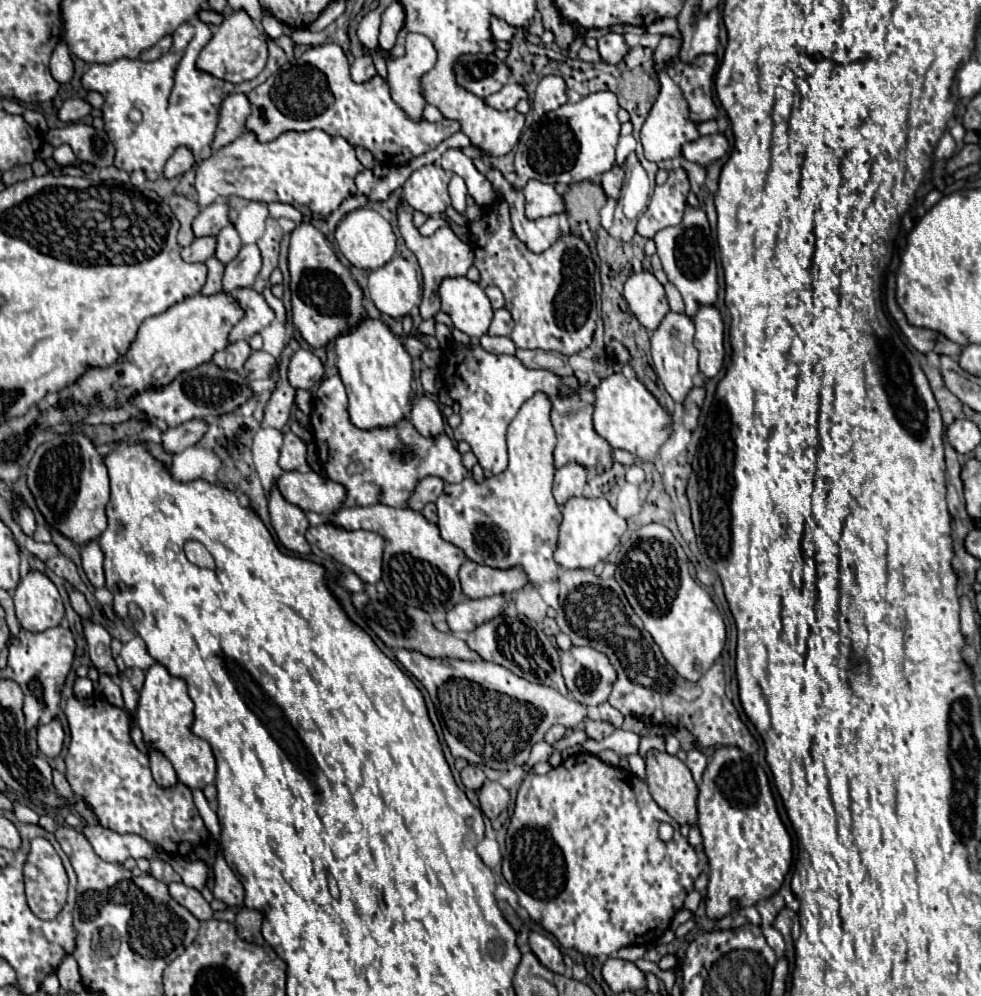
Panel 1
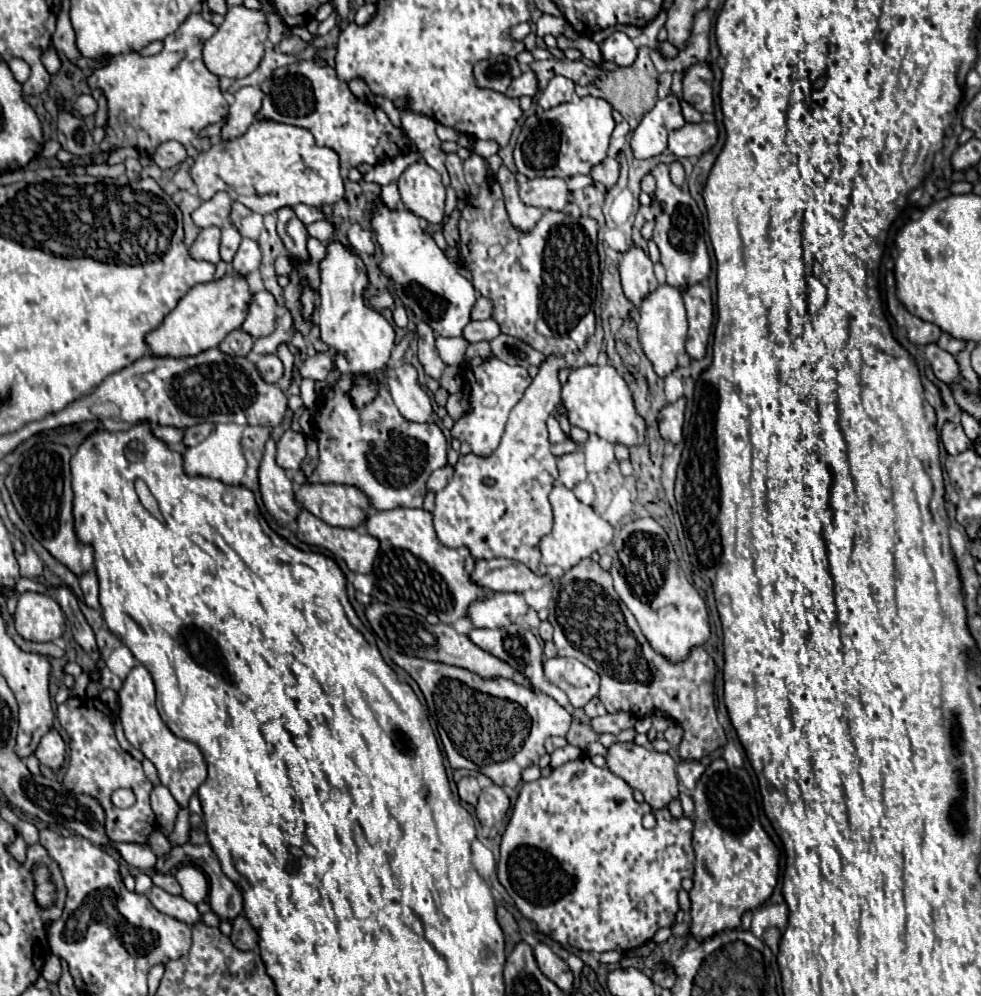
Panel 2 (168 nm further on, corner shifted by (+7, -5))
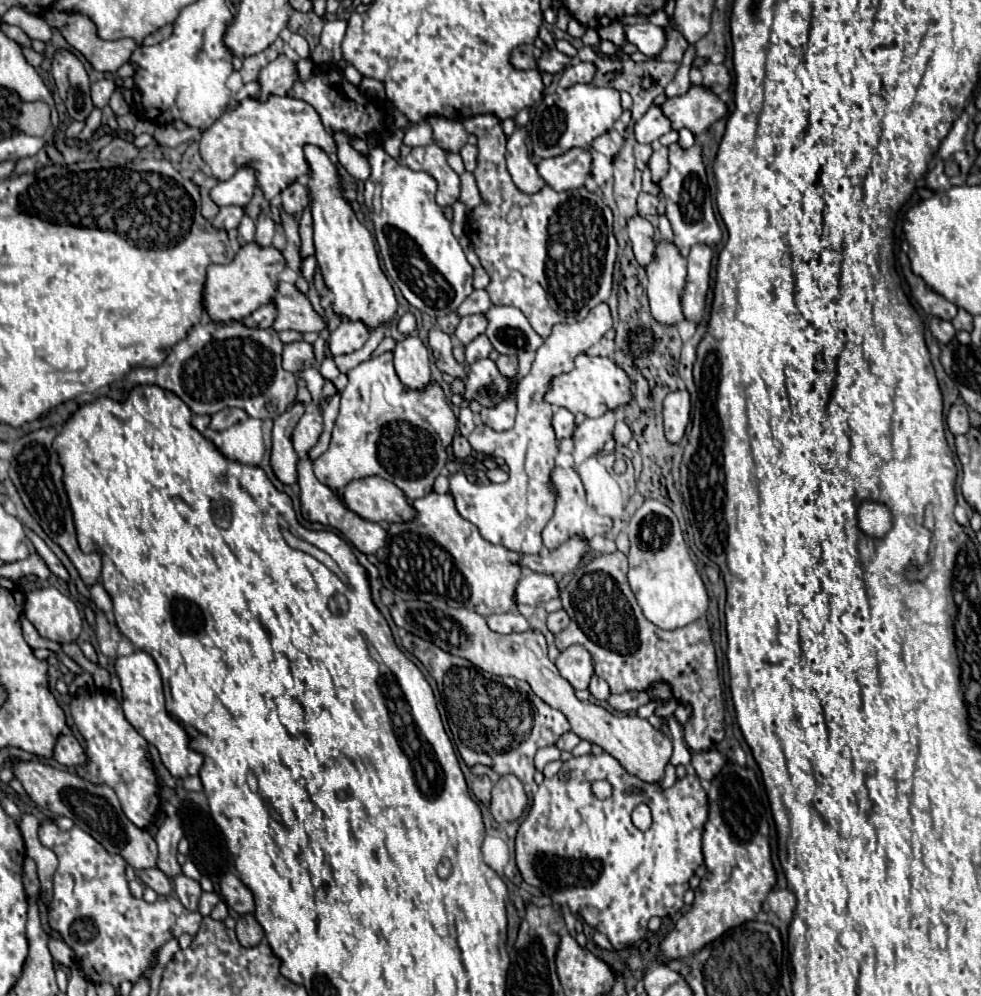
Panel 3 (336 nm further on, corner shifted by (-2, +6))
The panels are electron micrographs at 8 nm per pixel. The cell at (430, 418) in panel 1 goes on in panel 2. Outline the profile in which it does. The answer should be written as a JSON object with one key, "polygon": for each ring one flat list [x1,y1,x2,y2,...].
{"polygon":[[412,364,390,368,386,374,386,386,398,406,400,414,412,422,428,422,432,404,428,394,418,384,418,372]]}

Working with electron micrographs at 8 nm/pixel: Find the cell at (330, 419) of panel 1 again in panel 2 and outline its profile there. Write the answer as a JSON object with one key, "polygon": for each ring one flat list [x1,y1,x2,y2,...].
{"polygon":[[342,376,336,386,322,396,322,406,316,418,316,440,320,446,320,462,308,482,316,484,348,484,356,486,372,500,374,510,422,508,426,480,436,468,448,464,448,442,442,430,432,424,408,422,392,402,388,388,380,382,376,398,356,408,350,398,354,376]]}

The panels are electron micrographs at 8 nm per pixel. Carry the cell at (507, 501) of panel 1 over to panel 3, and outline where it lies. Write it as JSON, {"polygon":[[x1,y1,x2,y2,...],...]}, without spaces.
{"polygon":[[601,303,601,307,595,307,583,321,553,327,553,333,537,349,537,357,529,375,519,381,515,427,497,433,483,423,477,423,475,431,467,437,473,451,503,457,509,465,509,479,507,483,499,485,471,483,465,473,451,475,451,495,459,515,473,523,487,541,515,553,541,553,541,531,553,517,557,501,557,491,551,483,551,471,555,469,555,457,559,453,559,439,555,437,551,425,553,409,543,397,549,393,551,381,563,373,569,373,573,369,573,359,595,345,611,329,611,325,613,321,609,307,607,303]]}

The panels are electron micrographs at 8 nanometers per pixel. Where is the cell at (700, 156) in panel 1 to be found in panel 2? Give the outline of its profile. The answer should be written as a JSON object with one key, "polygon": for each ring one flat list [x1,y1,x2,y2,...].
{"polygon":[[686,122,680,130,672,130,672,134,668,134,668,148,676,158,702,156,716,144,716,138,718,130,714,122]]}

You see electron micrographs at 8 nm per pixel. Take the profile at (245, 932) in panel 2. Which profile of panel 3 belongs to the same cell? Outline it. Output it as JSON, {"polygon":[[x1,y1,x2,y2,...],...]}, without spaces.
{"polygon":[[251,913,241,915,241,917,237,919,235,931,237,931,239,943,241,943,243,947,255,947,255,945,265,937,263,927,257,923,257,919,255,919]]}

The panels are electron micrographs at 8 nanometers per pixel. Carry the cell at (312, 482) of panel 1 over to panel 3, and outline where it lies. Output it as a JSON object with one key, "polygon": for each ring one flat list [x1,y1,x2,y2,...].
{"polygon":[[363,477,355,479,343,489,337,491,345,507,367,521,375,523,395,523,413,519,413,507,403,491,381,477]]}

